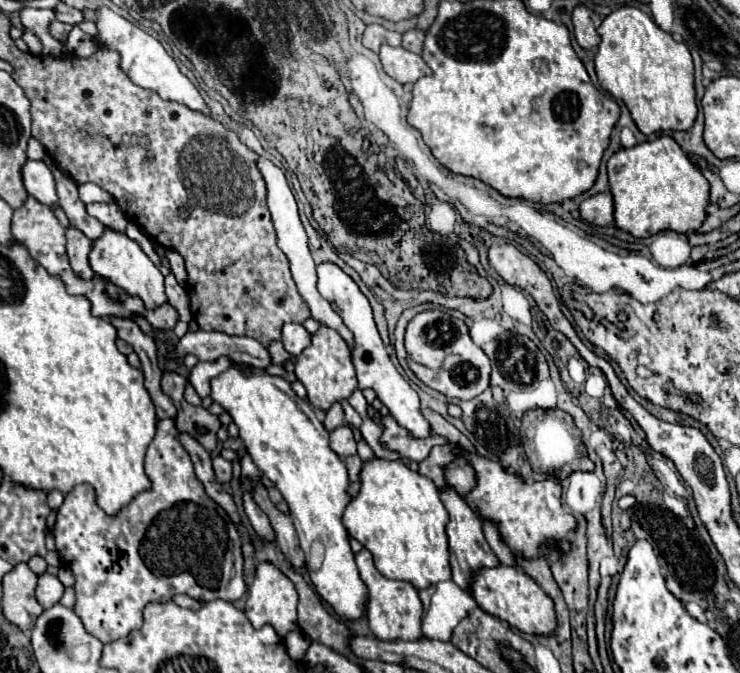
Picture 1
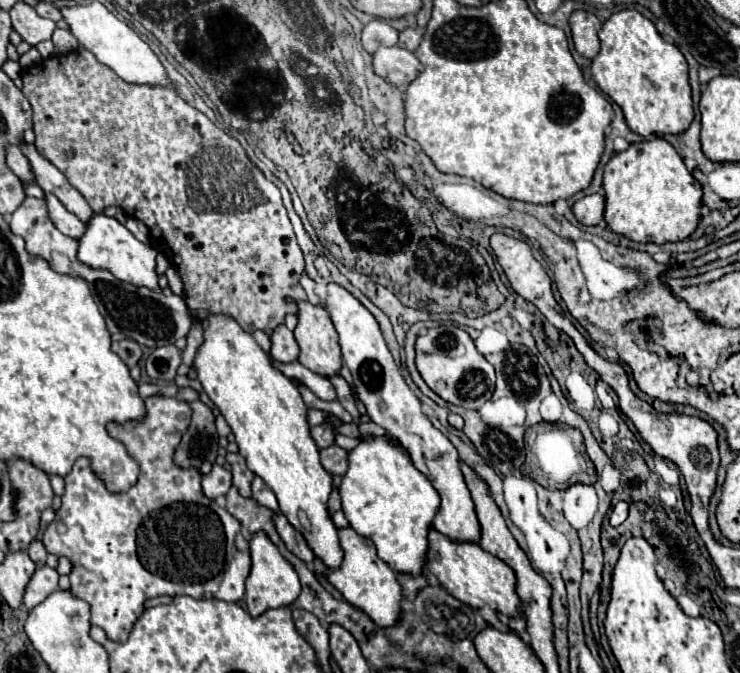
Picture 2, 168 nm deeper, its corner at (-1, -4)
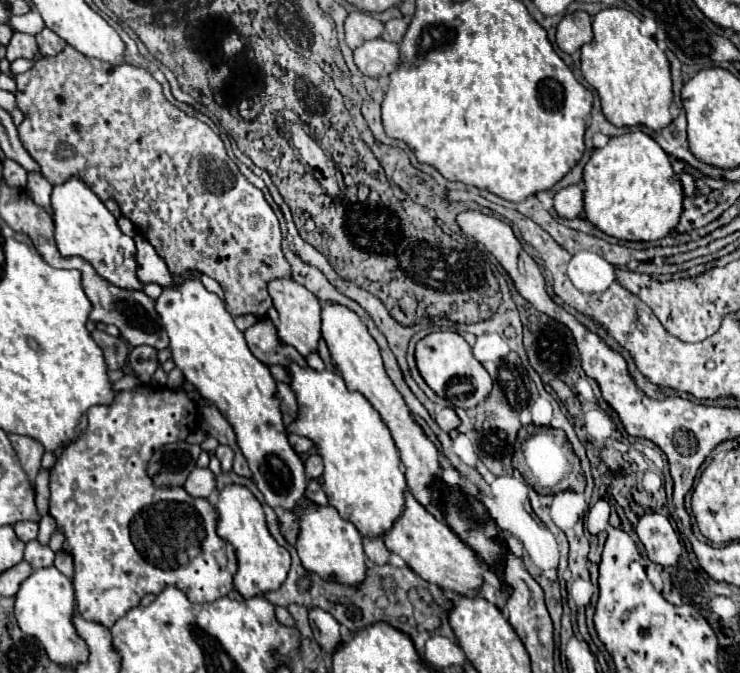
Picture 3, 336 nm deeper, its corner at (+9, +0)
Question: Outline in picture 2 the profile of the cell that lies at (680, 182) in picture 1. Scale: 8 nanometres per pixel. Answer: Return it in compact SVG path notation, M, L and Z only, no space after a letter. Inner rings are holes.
M664 138L642 140L630 144L624 152L616 152L604 168L602 188L608 228L634 242L678 242L688 238L700 222L702 188Z

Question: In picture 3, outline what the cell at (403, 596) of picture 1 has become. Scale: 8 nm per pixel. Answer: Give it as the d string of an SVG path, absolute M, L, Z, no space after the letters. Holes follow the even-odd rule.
M304 498L294 512L298 512L300 516L300 536L296 542L296 550L302 560L302 566L318 576L326 576L326 580L338 580L338 584L350 584L350 586L362 584L362 580L366 580L368 566L366 566L366 554L362 548L362 536L354 528L354 524L342 520L332 506L316 506L316 504L310 504L308 498Z

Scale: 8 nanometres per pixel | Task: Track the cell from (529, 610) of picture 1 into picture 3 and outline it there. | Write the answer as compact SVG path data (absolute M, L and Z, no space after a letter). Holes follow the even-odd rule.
M406 492L406 510L400 516L400 520L392 526L392 530L384 534L384 544L390 552L402 556L418 576L444 590L466 596L470 592L478 592L480 586L484 584L486 566L482 564L482 560L478 560L478 554L468 544L462 544L462 540L458 540L458 536L450 532L448 524L438 522L408 492Z

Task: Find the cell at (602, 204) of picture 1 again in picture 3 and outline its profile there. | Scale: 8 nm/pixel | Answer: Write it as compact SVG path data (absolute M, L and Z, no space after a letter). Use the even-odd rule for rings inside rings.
M568 186L554 196L554 208L560 218L580 218L584 212L584 192L580 186Z

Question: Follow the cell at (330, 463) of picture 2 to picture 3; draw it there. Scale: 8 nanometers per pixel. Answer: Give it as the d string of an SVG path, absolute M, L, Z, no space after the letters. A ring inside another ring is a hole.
M310 452L308 458L304 460L306 466L306 476L308 478L320 478L324 468L322 468L322 456L318 456L318 452Z

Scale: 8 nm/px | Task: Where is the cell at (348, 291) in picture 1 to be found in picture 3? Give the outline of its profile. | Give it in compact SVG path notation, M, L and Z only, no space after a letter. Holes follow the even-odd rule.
M324 302L322 304L322 338L328 344L328 350L332 354L334 364L338 366L346 386L352 392L360 392L382 416L382 420L388 424L388 428L392 430L394 442L400 450L400 460L404 464L404 474L408 480L408 492L440 522L446 522L444 516L444 508L442 508L442 494L434 488L434 484L438 480L442 480L442 468L440 468L440 460L438 460L438 448L436 444L424 434L422 426L412 418L402 394L396 390L396 386L392 384L392 380L388 378L386 370L384 370L384 362L378 350L376 340L370 336L366 324L360 320L360 316L342 306L342 304L330 304Z

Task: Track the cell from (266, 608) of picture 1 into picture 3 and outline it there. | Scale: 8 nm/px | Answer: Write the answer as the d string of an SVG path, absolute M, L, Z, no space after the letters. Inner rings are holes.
M232 484L220 492L214 508L220 516L218 534L236 548L238 572L234 576L234 588L240 592L240 596L252 598L278 590L290 570L290 554L286 548L278 546L276 540L270 536L260 502L252 496L248 488Z

